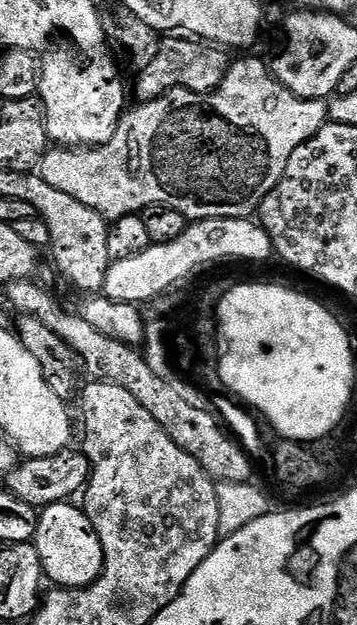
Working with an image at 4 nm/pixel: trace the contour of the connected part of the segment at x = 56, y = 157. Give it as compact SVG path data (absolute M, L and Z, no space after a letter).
M242 55L242 57L231 64L226 77L220 83L220 87L212 93L193 93L187 89L174 89L171 93L165 93L162 97L157 97L151 101L144 101L127 108L121 119L118 120L116 131L112 135L112 139L108 139L108 143L103 145L95 145L93 147L50 147L47 148L44 159L36 170L44 183L48 183L58 190L72 195L72 199L76 199L79 203L84 203L84 207L92 207L92 211L96 211L101 217L106 218L107 222L113 223L122 217L128 215L143 214L147 209L171 209L172 211L180 211L180 215L184 215L187 222L207 221L208 219L220 219L221 217L244 217L253 218L257 214L262 200L267 197L276 187L276 183L280 183L280 179L284 175L284 167L288 167L288 159L292 159L292 151L296 151L296 147L300 147L304 143L308 143L308 139L312 139L322 130L323 125L328 121L328 105L325 100L309 101L303 97L292 95L285 87L274 77L271 68L261 61L258 57L246 57L250 55Z

